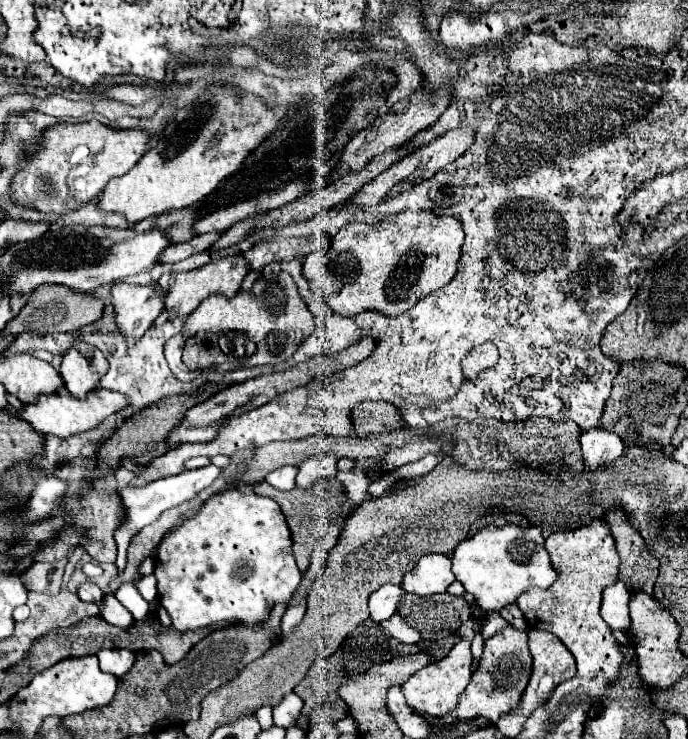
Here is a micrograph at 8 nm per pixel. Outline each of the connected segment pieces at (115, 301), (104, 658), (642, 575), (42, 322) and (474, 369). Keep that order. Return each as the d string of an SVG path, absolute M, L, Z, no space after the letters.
M114 284L112 290L112 306L116 326L122 332L126 344L136 344L140 336L152 326L152 322L162 312L162 292L158 286L130 286L130 284Z
M100 650L98 658L100 658L100 668L104 672L110 672L114 676L124 676L134 666L136 654L130 650Z
M620 506L606 512L606 520L610 524L612 536L616 540L616 550L620 554L618 578L626 584L630 592L652 594L652 588L658 576L656 558L650 556L642 536L630 524L630 518Z
M46 284L32 292L32 296L28 298L28 302L20 310L20 314L14 316L6 324L2 334L18 336L22 332L32 332L38 336L48 336L54 332L78 332L80 328L96 322L102 316L102 308L104 308L104 302L92 298L90 294L78 294L78 292L72 292L70 288L58 286L58 284Z
M488 342L472 348L466 354L466 358L462 360L462 370L468 380L476 380L480 372L484 372L486 368L492 368L494 364L498 364L498 348L492 342Z

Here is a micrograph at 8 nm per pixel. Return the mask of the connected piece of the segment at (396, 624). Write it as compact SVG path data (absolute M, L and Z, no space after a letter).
M394 614L394 616L392 616L390 620L386 620L382 626L390 632L392 638L396 638L396 640L400 640L400 642L404 642L404 644L416 644L416 642L420 642L418 632L414 632L400 614Z

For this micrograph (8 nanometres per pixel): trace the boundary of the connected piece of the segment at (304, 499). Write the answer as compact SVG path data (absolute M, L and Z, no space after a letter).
M330 478L330 480L320 480L312 490L300 490L300 488L294 488L290 492L282 492L282 490L276 490L274 486L266 484L266 482L258 482L256 488L254 488L256 494L262 494L262 496L268 496L272 498L274 502L278 502L282 514L286 516L286 522L290 526L290 532L292 532L292 540L294 540L294 558L296 558L296 564L302 572L308 570L308 564L312 562L312 554L318 546L318 542L322 542L322 528L320 524L326 522L326 524L346 524L348 516L352 514L354 510L354 504L350 502L350 498L344 494L344 488L342 488L342 482L338 482L336 478Z

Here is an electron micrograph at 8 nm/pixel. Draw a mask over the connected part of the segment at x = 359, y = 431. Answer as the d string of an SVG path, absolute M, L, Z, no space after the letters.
M362 402L354 408L352 422L356 436L370 436L374 432L392 432L406 428L398 408L388 402Z

